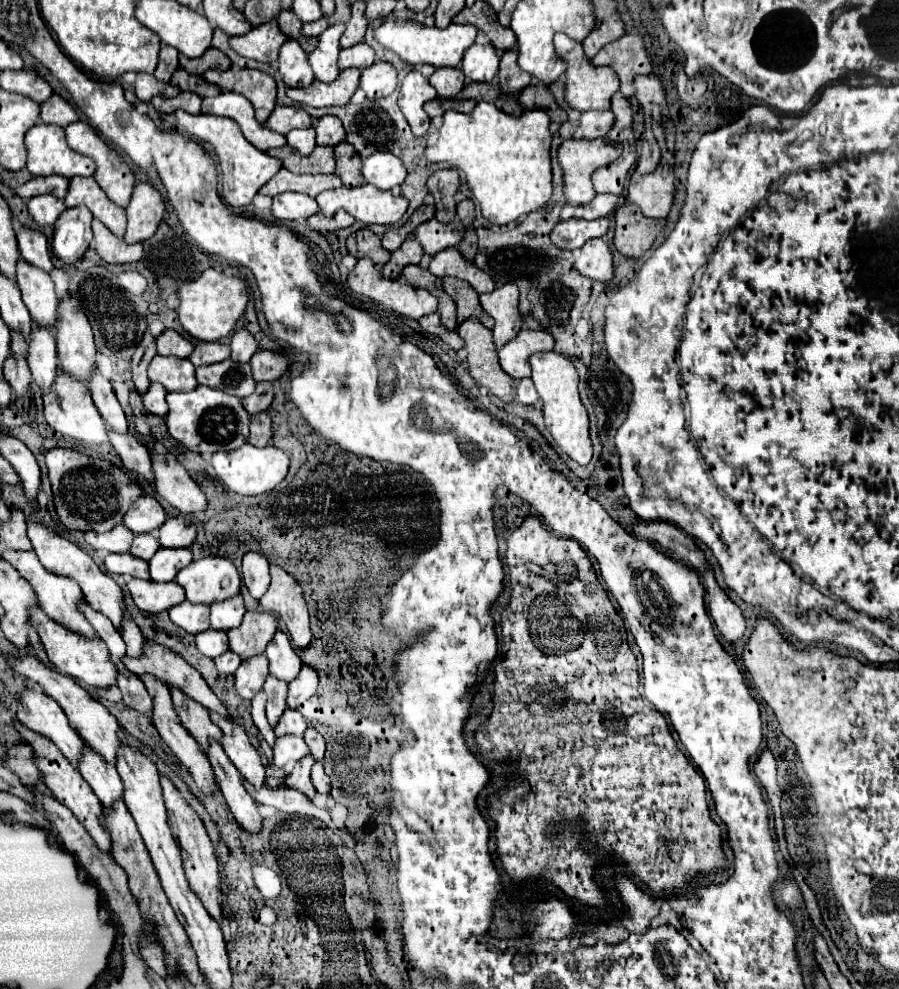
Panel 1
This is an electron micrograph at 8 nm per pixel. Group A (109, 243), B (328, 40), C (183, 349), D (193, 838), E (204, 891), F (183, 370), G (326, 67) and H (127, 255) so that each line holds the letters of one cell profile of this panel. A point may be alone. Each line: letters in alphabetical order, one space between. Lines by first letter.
A H
B G
C
D E
F

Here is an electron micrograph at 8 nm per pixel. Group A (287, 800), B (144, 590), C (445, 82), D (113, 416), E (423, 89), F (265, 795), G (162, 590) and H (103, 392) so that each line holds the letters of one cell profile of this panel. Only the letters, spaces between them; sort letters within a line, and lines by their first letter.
A F
B G
C
D H
E

